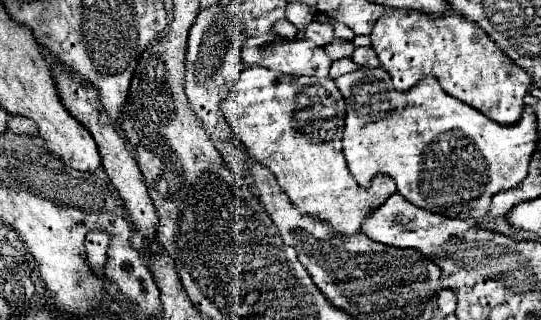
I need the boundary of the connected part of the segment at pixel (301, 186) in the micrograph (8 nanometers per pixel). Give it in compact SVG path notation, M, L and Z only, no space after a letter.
M245 66L241 70L239 82L229 92L227 100L221 104L221 112L231 128L231 132L241 138L247 146L249 156L265 164L277 178L279 188L289 196L289 200L305 214L311 214L319 220L327 220L335 232L351 236L361 230L363 218L377 206L381 206L387 196L395 194L393 180L387 176L375 176L369 188L361 188L347 170L343 152L341 152L341 134L345 126L345 102L339 94L335 82L327 80L309 80L309 78L291 78L277 76L261 66Z

